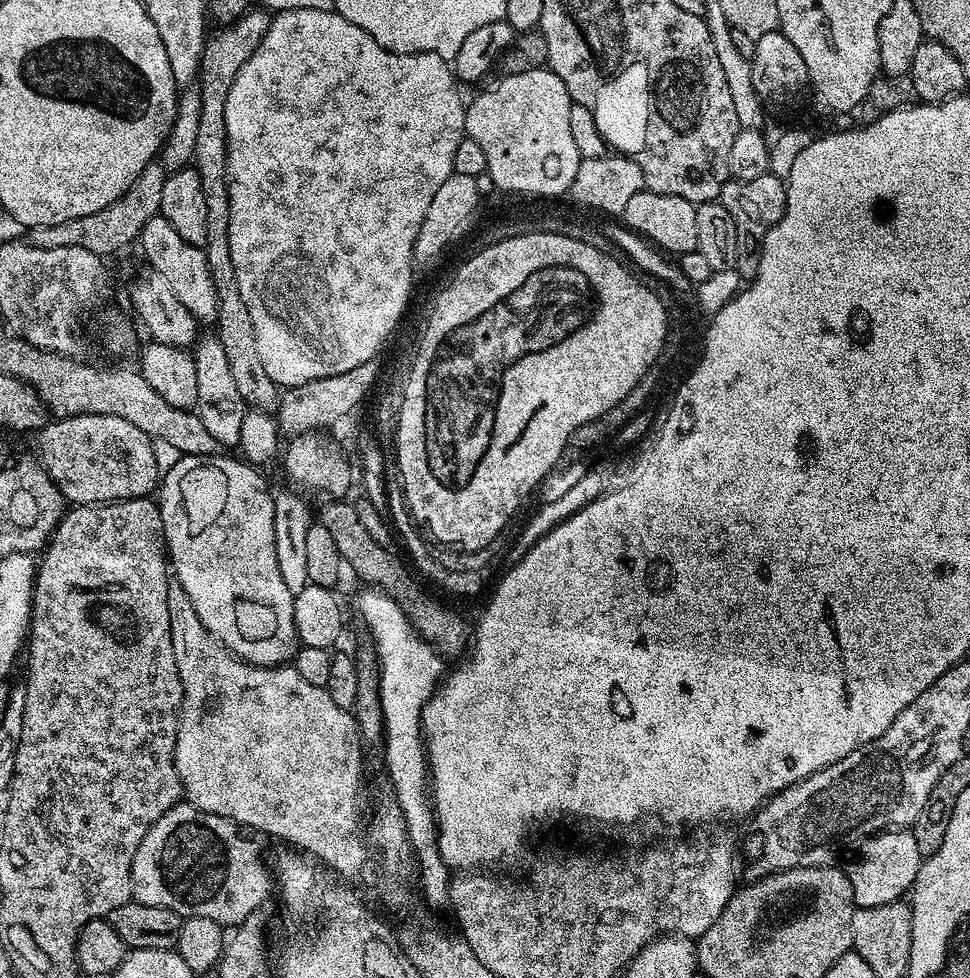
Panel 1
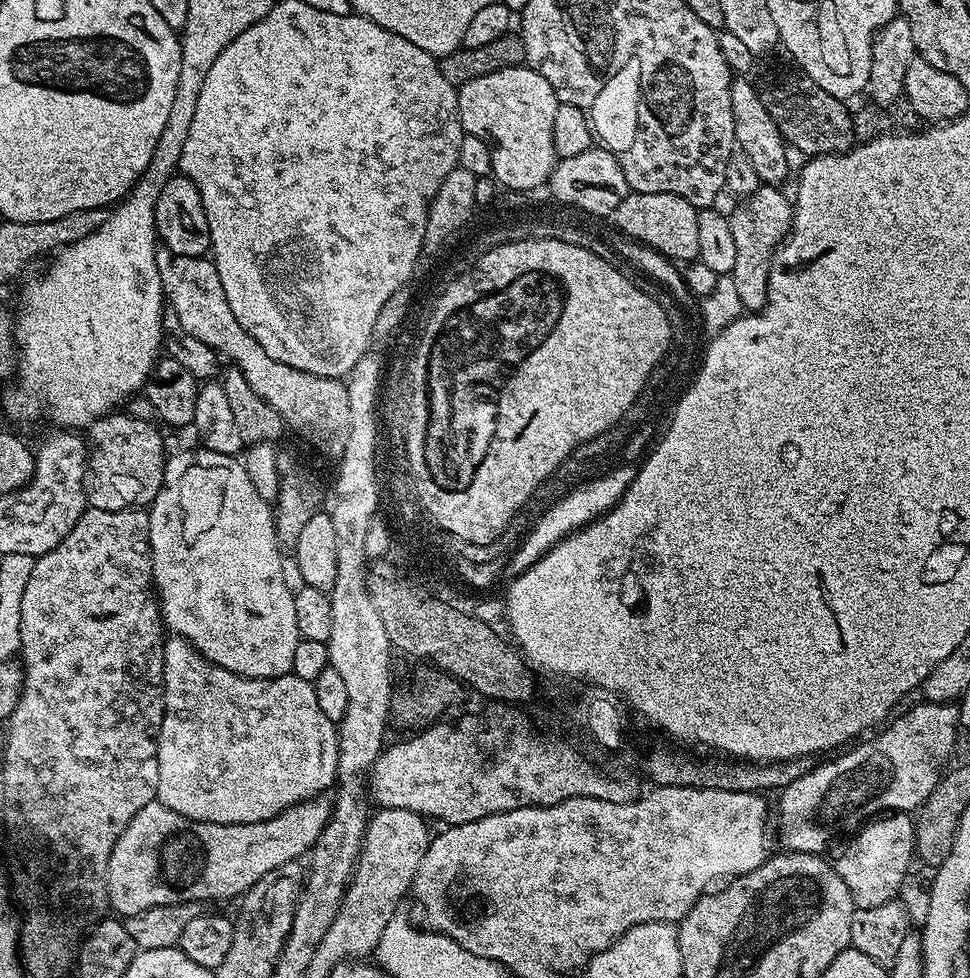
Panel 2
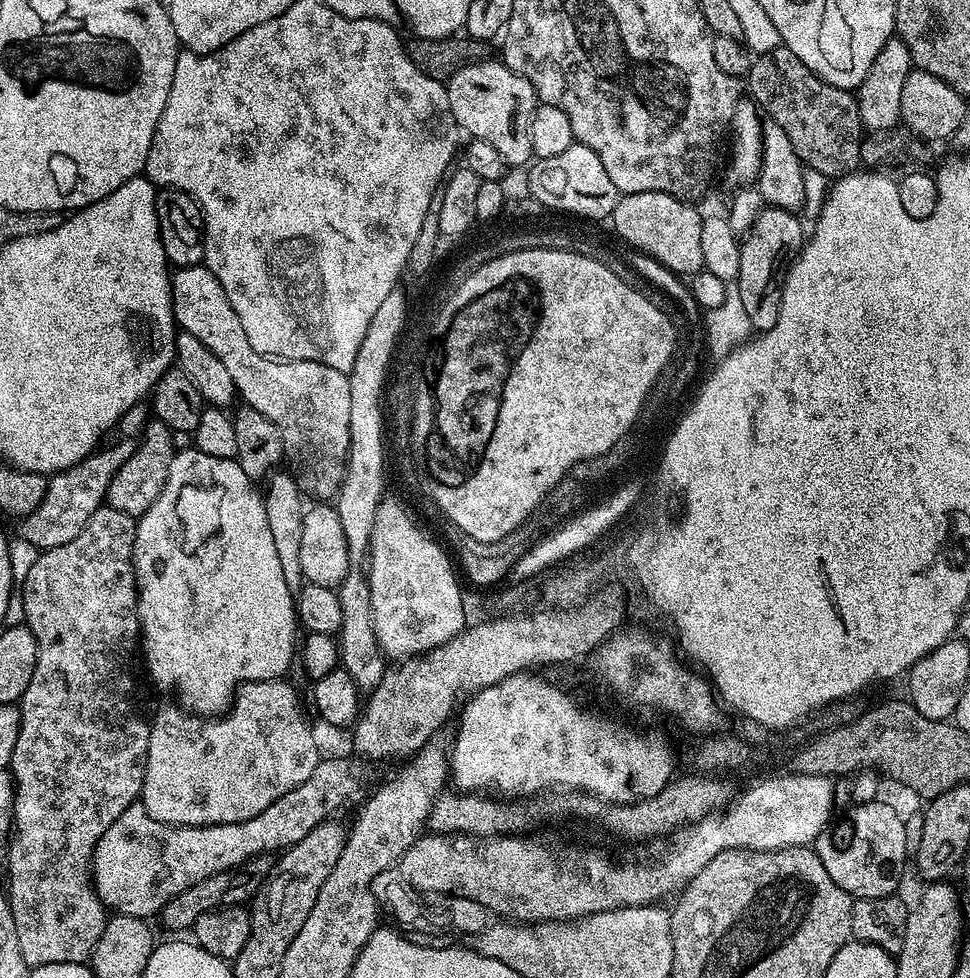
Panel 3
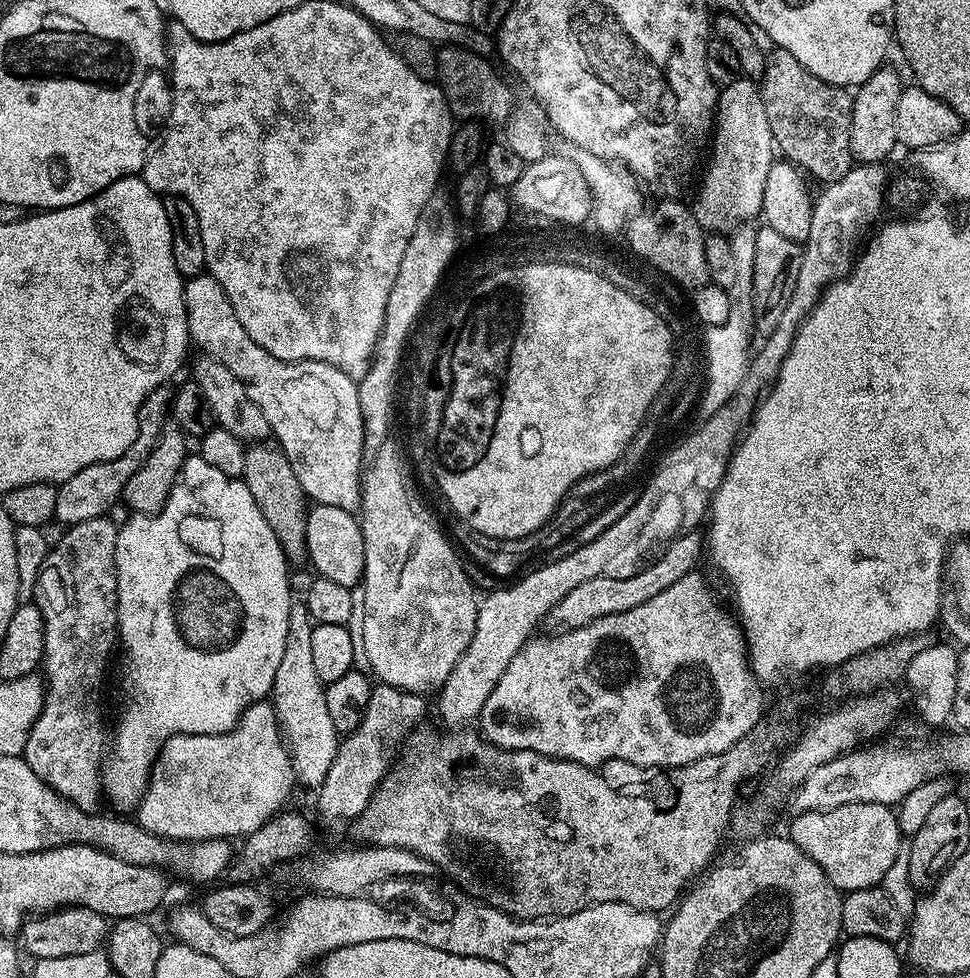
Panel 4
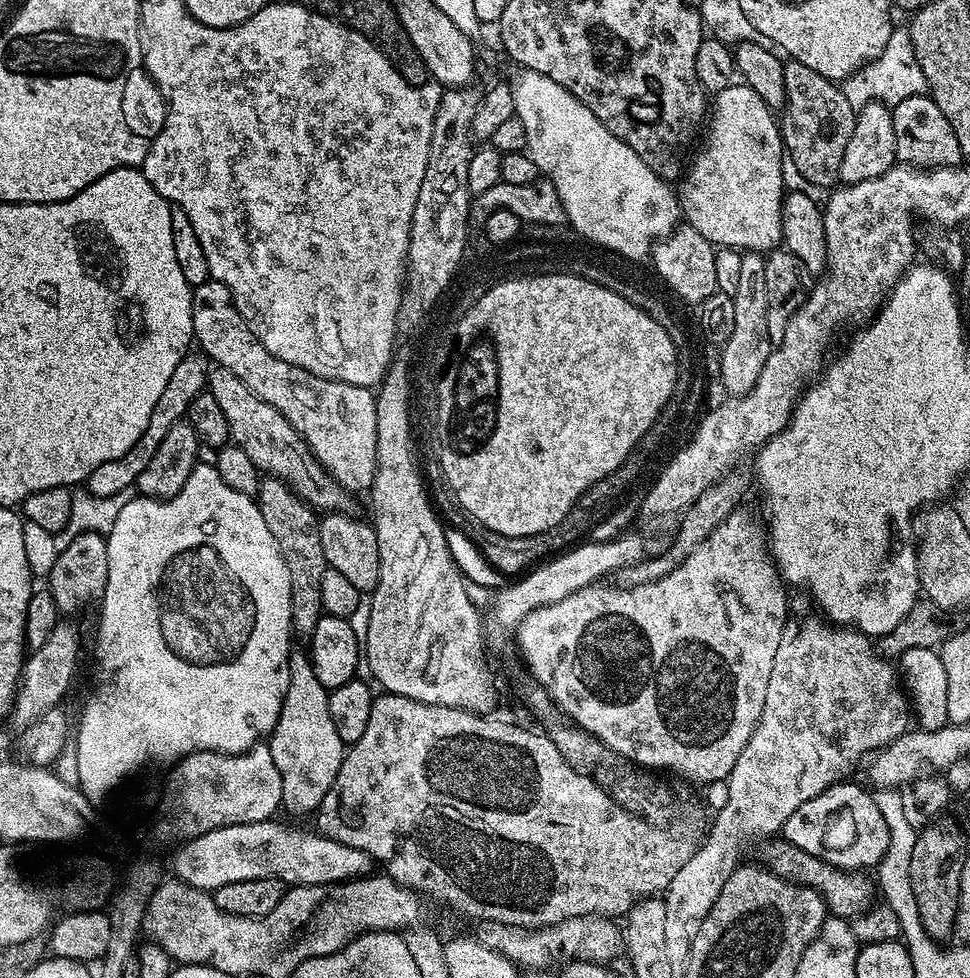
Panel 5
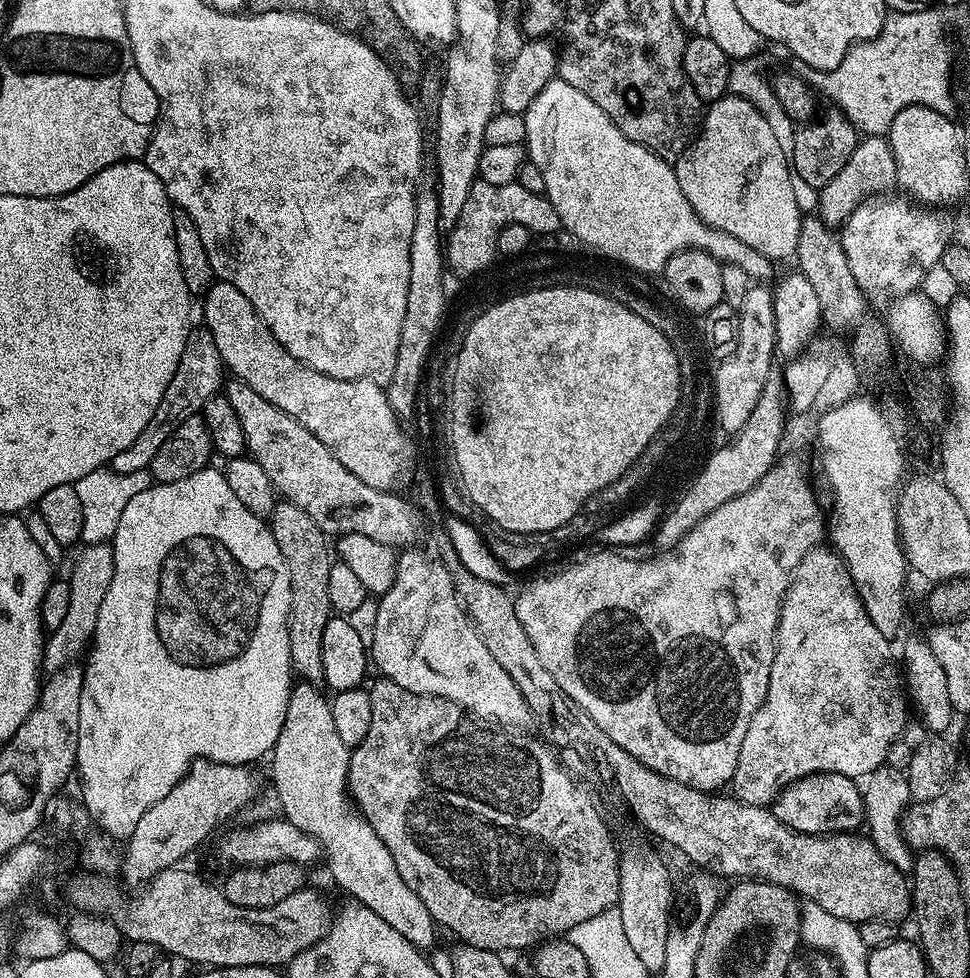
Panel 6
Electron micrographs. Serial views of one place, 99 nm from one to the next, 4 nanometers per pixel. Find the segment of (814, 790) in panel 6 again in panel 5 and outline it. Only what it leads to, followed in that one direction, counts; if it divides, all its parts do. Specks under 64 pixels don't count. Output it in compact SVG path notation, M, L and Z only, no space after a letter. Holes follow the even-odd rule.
M846 783L832 784L822 790L822 794L810 798L810 802L802 802L802 806L786 818L782 836L789 844L806 850L806 854L814 854L835 868L844 868L847 872L872 870L886 852L886 822L871 791Z

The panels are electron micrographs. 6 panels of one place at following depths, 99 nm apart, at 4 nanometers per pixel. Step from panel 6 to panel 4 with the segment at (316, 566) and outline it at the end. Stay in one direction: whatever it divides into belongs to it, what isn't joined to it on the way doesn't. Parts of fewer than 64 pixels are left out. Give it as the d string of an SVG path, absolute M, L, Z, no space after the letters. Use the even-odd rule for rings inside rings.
M256 442L245 451L244 485L254 494L254 502L258 502L258 510L262 510L262 518L270 522L278 542L284 547L284 556L289 565L304 564L308 559L306 550L306 497L302 486L298 486L298 478L286 454L272 442Z

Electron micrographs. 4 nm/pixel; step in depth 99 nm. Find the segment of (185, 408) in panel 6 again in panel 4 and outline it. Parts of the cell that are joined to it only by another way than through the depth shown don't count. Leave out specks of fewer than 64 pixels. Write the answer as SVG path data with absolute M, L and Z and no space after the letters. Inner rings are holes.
M165 386L154 390L146 398L146 402L142 402L142 406L138 410L140 433L138 438L134 438L134 446L130 446L130 450L126 450L126 454L122 454L110 462L98 462L94 466L86 466L86 470L78 470L78 474L74 474L74 478L70 478L65 484L57 487L54 517L57 525L60 523L64 524L63 526L71 526L111 513L111 508L118 504L124 495L126 482L130 482L130 478L139 470L142 462L146 462L146 458L152 452L152 447L160 439L160 431L163 430L170 416L173 395L173 389Z

